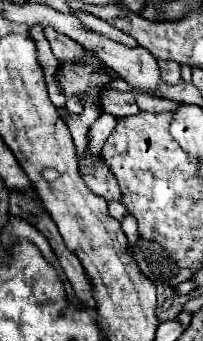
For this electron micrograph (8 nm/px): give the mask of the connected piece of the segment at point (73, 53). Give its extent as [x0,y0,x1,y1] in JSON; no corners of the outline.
[44,28,86,64]

